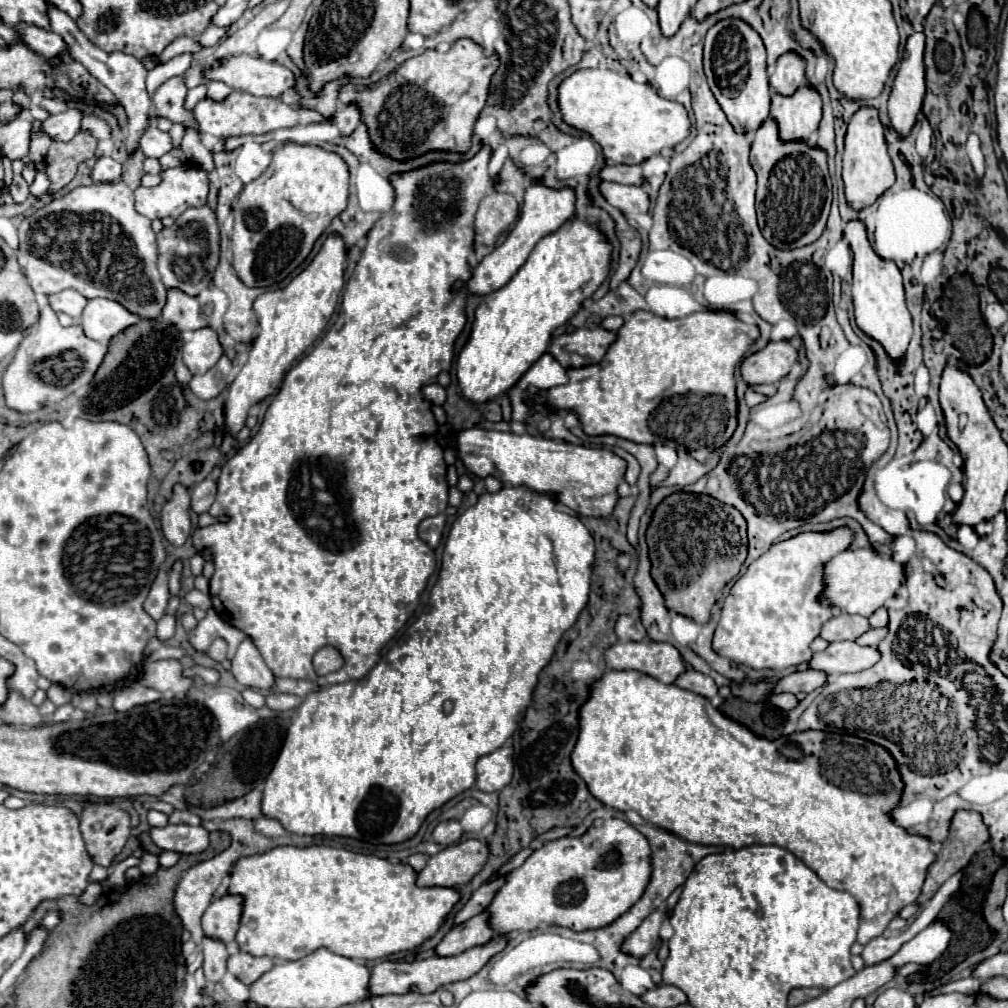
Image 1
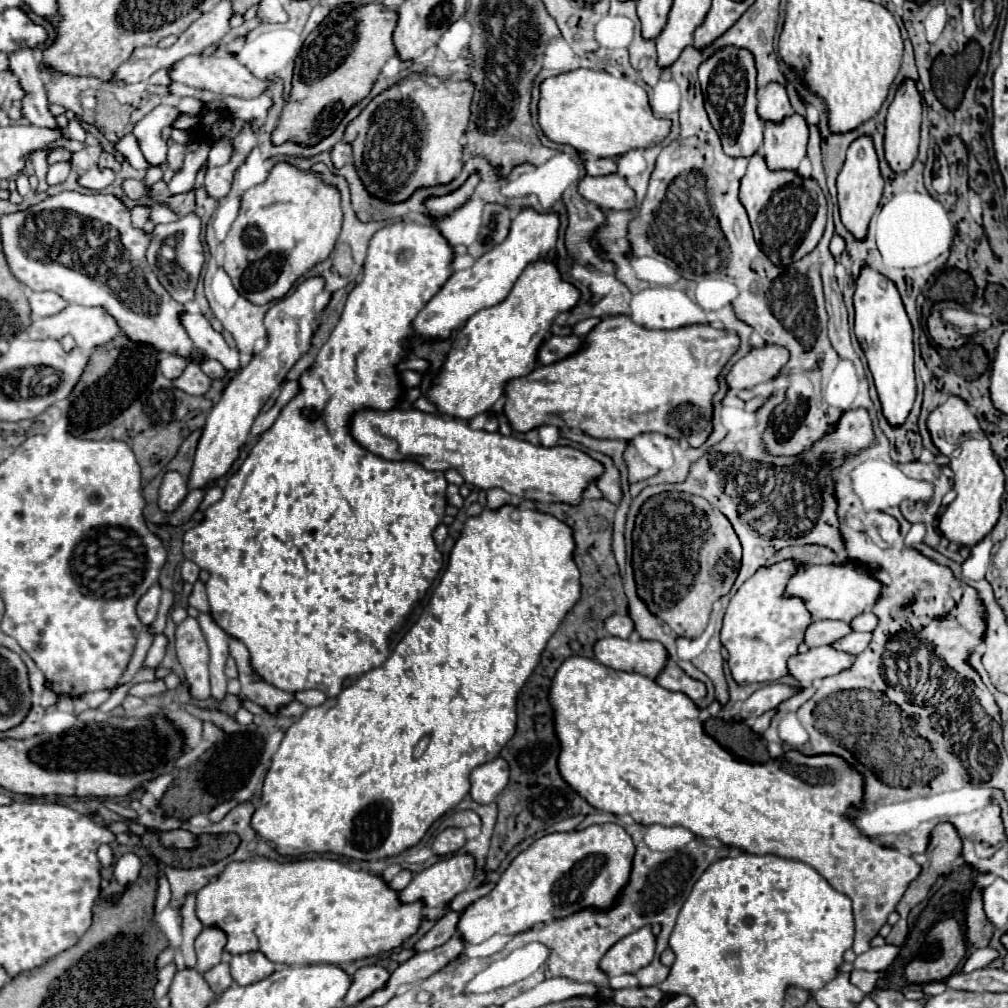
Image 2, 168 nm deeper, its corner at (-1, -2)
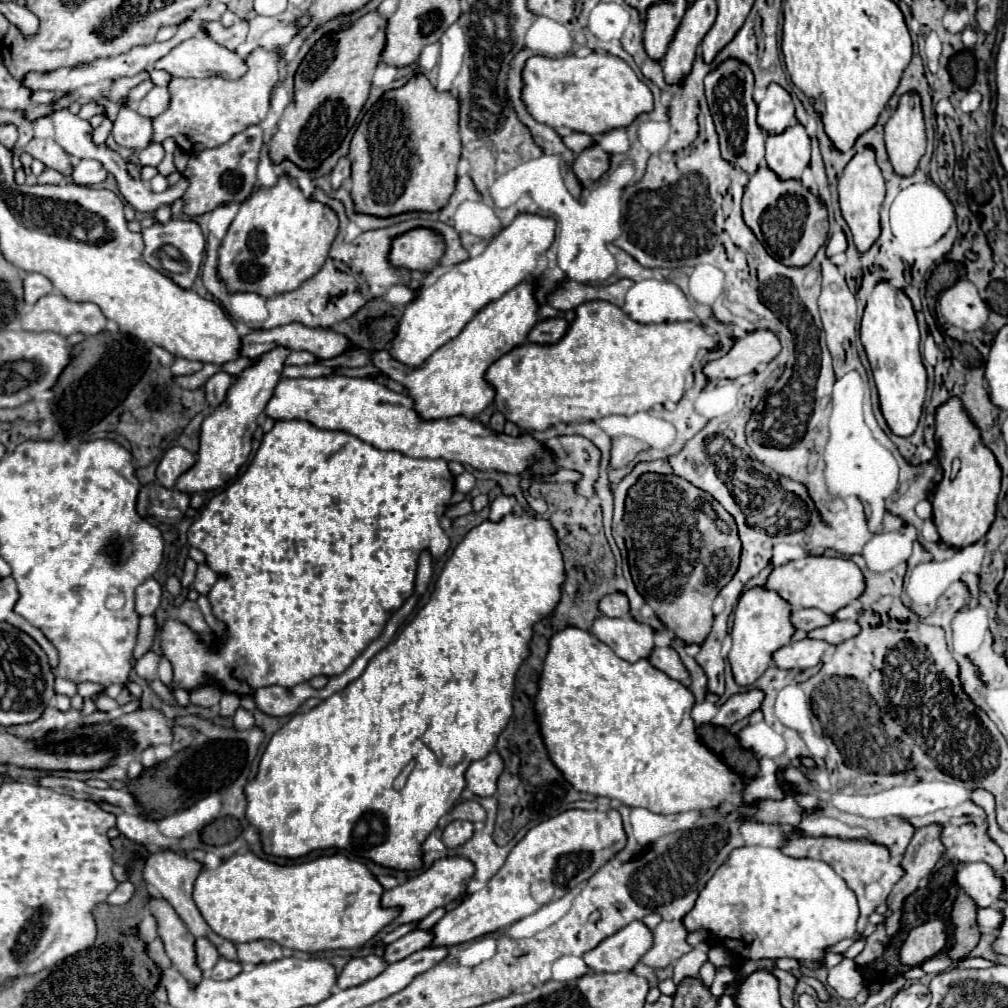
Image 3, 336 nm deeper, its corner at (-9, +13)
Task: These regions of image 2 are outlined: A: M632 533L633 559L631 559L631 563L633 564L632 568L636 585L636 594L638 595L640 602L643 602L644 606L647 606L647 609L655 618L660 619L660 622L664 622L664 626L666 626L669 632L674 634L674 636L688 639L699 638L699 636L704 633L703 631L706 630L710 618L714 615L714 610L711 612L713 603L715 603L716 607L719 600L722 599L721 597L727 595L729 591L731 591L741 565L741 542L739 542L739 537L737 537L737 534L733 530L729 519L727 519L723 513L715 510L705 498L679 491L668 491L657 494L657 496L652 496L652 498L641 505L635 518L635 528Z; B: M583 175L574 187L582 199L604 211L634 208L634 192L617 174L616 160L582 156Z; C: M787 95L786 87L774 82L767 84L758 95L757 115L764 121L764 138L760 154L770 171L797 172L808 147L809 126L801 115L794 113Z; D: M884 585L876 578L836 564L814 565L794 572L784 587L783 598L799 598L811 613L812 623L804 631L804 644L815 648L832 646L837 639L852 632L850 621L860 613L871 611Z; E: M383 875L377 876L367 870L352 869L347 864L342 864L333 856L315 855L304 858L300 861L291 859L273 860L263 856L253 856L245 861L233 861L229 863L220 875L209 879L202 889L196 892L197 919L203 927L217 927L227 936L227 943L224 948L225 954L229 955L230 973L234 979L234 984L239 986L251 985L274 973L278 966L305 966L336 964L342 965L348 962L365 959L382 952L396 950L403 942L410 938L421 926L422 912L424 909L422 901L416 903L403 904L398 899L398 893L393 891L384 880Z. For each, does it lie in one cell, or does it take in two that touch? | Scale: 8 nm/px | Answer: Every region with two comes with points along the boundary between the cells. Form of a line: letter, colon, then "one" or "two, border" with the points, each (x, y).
A: one
B: two, border (616, 172), (593, 175), (583, 173)
C: two, border (794, 113), (777, 122), (764, 122)
D: two, border (812, 620), (838, 619), (849, 622)
E: two, border (229, 957), (232, 954), (258, 950), (277, 966)

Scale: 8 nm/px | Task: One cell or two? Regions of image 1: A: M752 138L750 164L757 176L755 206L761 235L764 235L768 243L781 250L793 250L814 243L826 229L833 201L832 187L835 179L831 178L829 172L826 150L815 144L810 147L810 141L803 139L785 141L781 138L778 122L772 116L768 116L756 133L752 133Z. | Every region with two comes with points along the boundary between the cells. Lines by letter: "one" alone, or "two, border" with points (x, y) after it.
A: one

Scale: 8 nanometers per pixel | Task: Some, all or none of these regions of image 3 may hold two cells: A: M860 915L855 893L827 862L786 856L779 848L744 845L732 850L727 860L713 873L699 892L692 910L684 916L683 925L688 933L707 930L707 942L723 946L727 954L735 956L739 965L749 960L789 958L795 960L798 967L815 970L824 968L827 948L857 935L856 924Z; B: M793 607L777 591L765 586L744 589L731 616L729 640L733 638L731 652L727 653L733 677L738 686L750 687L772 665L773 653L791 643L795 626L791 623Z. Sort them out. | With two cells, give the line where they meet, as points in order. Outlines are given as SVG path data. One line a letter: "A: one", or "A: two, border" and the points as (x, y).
A: one
B: one

